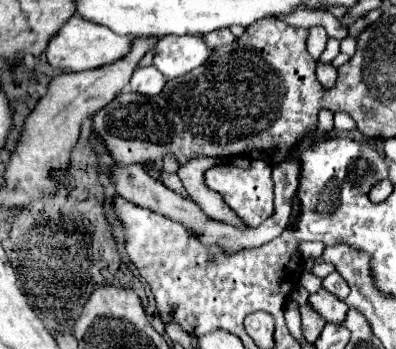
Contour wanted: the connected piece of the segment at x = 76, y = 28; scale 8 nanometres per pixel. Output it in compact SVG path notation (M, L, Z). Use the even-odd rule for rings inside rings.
M72 16L66 22L66 26L50 40L50 44L46 48L46 58L52 66L56 66L64 72L94 70L94 68L122 60L132 50L132 42L134 42L134 36L118 36L110 28L92 24L80 16Z

